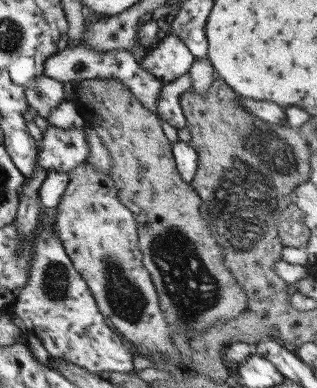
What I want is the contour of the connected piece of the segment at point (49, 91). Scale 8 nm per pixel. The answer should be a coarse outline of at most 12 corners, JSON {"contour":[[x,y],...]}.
{"contour":[[37,77],[23,95],[43,119],[65,101],[61,82]]}

